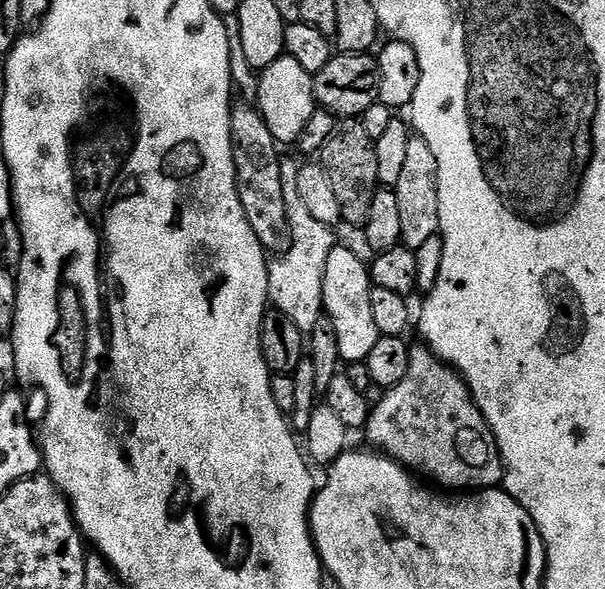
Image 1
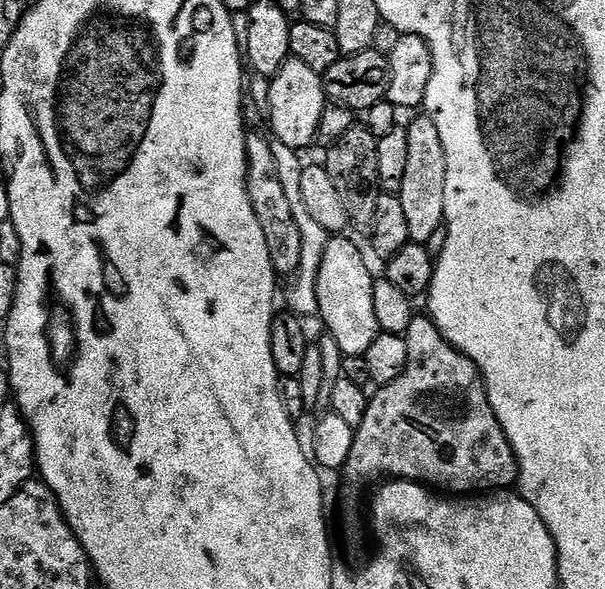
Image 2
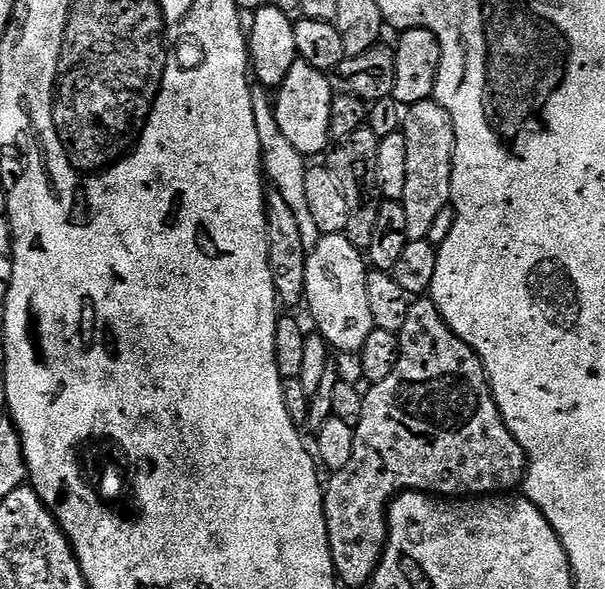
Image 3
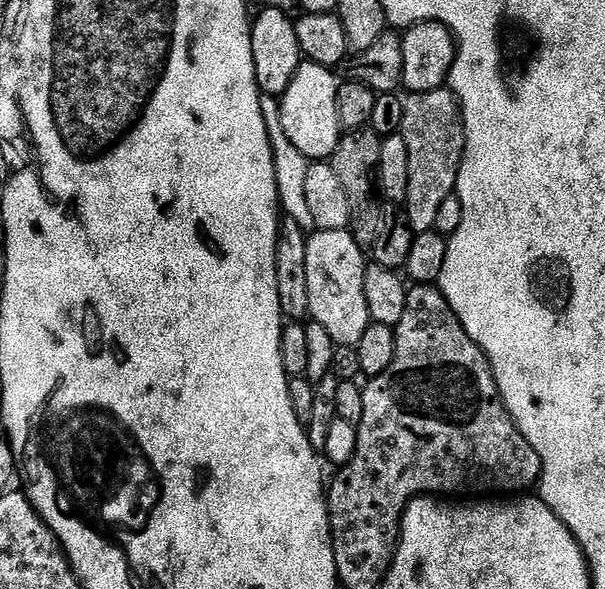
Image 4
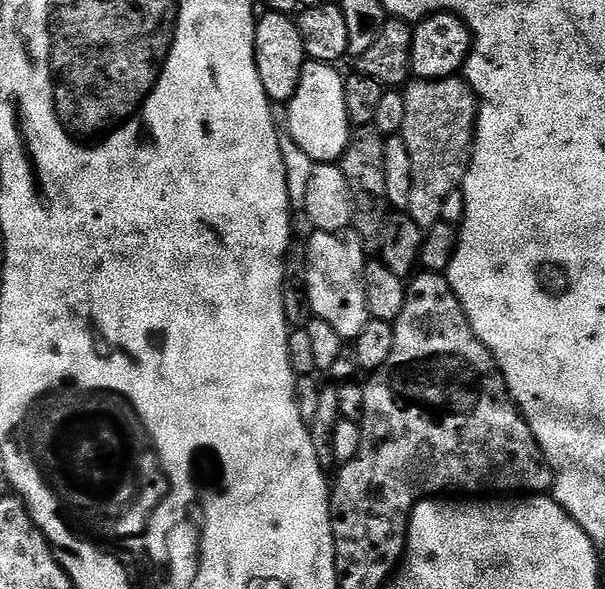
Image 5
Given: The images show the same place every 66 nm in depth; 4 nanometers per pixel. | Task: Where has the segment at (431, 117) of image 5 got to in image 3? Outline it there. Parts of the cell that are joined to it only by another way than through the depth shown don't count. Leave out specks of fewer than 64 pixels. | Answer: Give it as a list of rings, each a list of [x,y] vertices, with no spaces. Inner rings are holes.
[[[435,99],[407,105],[402,116],[402,131],[406,138],[406,190],[403,198],[406,210],[406,234],[409,240],[426,240],[434,218],[452,198],[452,159],[456,135],[448,111]]]

